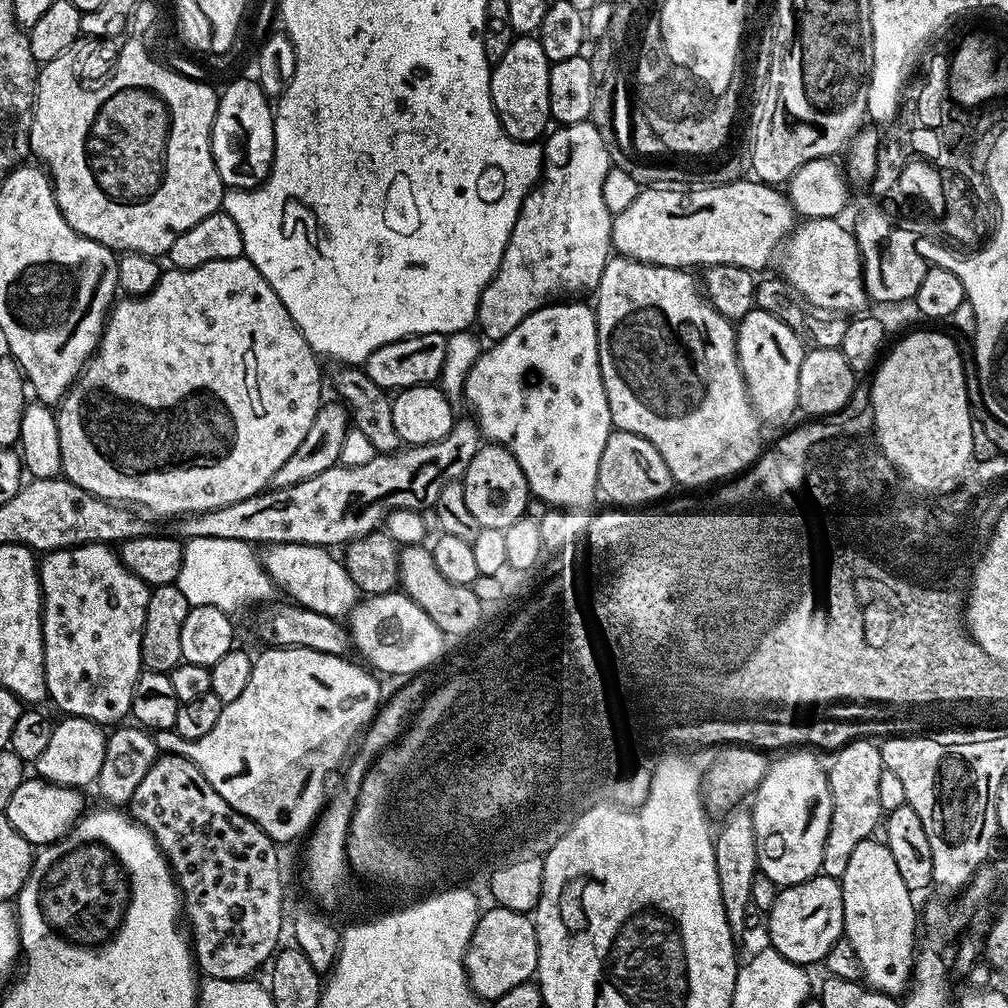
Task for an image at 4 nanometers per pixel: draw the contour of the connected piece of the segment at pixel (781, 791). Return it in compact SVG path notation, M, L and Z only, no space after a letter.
M792 752L789 756L774 761L773 764L771 761L760 783L754 789L756 801L750 804L760 863L759 871L764 872L766 878L770 878L778 886L801 884L817 875L822 866L822 850L826 850L826 834L830 830L830 814L832 813L828 773L825 765L823 763L820 765L811 756L813 753L808 752Z

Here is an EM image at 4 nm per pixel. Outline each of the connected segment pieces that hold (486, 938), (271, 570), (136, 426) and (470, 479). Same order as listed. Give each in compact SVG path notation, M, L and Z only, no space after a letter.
M492 906L485 916L483 913L476 921L468 953L464 956L464 966L468 969L472 991L485 1002L496 1000L506 994L506 990L514 990L514 986L529 983L536 976L538 967L538 938L533 917Z
M270 544L263 549L262 563L273 585L279 591L281 588L289 601L318 614L344 618L356 607L362 593L343 563L328 552L331 551L319 544Z
M244 256L206 262L206 266L185 272L180 268L169 267L161 271L154 290L144 296L128 296L113 303L108 323L100 335L100 345L55 409L58 442L62 445L60 470L63 479L74 482L74 486L82 486L82 490L103 500L135 506L145 513L153 512L156 516L171 518L218 510L222 506L257 496L271 485L274 474L286 466L286 458L298 450L302 438L306 438L306 430L310 430L310 425L322 407L319 362L317 353L306 342L302 330L298 330L286 306L282 306L282 298L274 294L270 282L266 282L266 278L262 278L260 271Z
M488 442L476 451L474 458L470 458L470 466L464 472L462 483L466 490L466 507L470 509L470 514L474 514L474 518L480 523L481 528L503 530L525 517L530 497L526 474L522 474L522 466L518 466L514 454L510 454L510 450L506 450L500 444Z

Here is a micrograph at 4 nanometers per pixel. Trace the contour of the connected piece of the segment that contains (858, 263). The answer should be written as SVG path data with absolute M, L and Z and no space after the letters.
M835 217L803 219L785 239L781 258L781 270L779 269L781 277L809 307L828 314L846 316L852 316L867 309L865 306L868 306L869 299L864 284L860 244L856 240L855 233L849 227L844 228Z

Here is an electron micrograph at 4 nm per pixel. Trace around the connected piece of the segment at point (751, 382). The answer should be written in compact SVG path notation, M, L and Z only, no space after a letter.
M757 307L739 320L735 329L736 357L752 408L764 422L786 419L792 411L797 411L800 403L798 370L802 370L806 345L790 326L786 326L786 322L778 322L774 314L766 314L766 310Z

